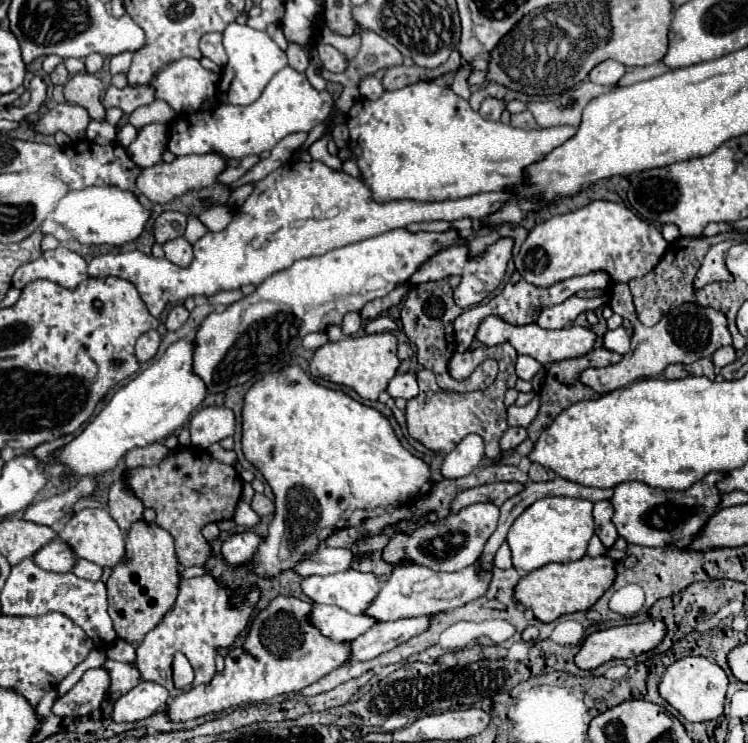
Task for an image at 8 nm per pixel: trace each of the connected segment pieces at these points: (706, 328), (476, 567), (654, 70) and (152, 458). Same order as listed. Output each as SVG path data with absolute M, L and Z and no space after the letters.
M622 282L612 284L612 288L608 292L608 306L616 314L628 316L628 320L632 322L634 334L632 334L632 350L628 354L624 354L624 358L618 364L604 366L604 368L588 368L588 370L582 372L582 382L586 386L590 386L592 390L596 390L598 394L608 394L612 390L624 388L624 386L628 386L628 384L632 384L640 378L658 376L658 374L664 372L664 368L668 364L692 364L698 358L712 356L712 352L716 352L716 348L732 344L726 316L720 310L714 310L714 308L702 308L702 306L690 304L690 302L680 304L680 308L670 310L660 320L660 324L648 328L638 320L634 304L632 304L630 288Z
M480 560L458 572L434 572L424 566L400 566L394 568L392 576L384 582L376 600L368 608L368 614L374 616L378 622L388 622L408 616L424 616L424 614L430 616L430 614L454 610L484 596L490 580L492 580L492 572L482 568Z
M652 64L652 66L644 66L644 68L636 68L636 70L630 70L626 72L620 80L618 80L618 86L630 86L634 82L640 82L640 80L648 80L648 78L654 78L654 76L660 76L664 74L666 70L670 70L668 66L664 64Z
M154 442L146 448L134 448L132 452L126 454L126 468L132 470L132 468L138 468L138 466L156 466L158 462L162 462L166 456L170 454L170 450L160 444L160 442Z

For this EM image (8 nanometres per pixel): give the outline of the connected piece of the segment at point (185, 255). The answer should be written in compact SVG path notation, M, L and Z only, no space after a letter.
M176 238L164 244L166 258L176 266L190 266L192 262L192 244L188 244L184 238Z

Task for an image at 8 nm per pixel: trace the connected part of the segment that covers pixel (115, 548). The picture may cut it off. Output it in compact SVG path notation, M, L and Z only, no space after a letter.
M86 508L78 514L74 514L64 528L58 532L58 536L72 546L78 558L86 558L98 566L118 566L126 562L126 534L120 530L120 526L114 522L114 518L104 508Z

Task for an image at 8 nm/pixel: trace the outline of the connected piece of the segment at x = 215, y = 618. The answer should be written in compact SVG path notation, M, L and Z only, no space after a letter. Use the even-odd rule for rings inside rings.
M206 574L206 576L200 576L200 578L182 580L182 582L180 582L180 592L178 592L178 598L176 598L172 610L170 610L170 612L158 622L158 626L156 626L154 630L150 630L150 632L144 636L144 640L136 646L136 654L138 654L138 656L136 656L136 666L138 666L140 674L142 674L142 678L144 678L144 680L150 680L150 682L156 682L156 684L162 684L164 688L168 688L170 696L178 696L180 692L190 690L190 688L194 688L194 686L198 686L198 684L202 684L202 682L208 684L208 680L212 680L212 676L216 674L214 656L216 656L216 652L218 652L218 646L220 646L220 648L232 646L232 642L236 640L236 636L238 636L242 630L246 630L248 620L250 620L250 612L252 612L254 604L256 604L258 598L260 598L260 592L254 588L254 590L244 598L244 602L240 602L240 604L230 604L230 602L228 602L230 594L232 594L230 590L218 588L218 586L216 586L216 580L214 580L212 576L208 576L208 574ZM176 652L182 652L182 654L188 658L188 662L192 664L192 668L194 668L194 682L190 684L190 688L182 688L182 690L174 688L174 682L172 682L172 658L174 658Z

